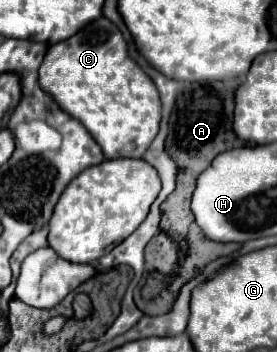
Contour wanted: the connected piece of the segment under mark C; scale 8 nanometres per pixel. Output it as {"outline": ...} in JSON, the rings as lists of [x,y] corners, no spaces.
{"outline":[[[107,18],[93,20],[85,28],[81,28],[75,36],[49,46],[39,68],[39,86],[49,96],[53,96],[53,100],[65,114],[79,120],[89,130],[93,140],[101,146],[105,158],[133,158],[133,156],[141,158],[143,152],[149,148],[149,142],[153,142],[153,138],[159,132],[161,104],[155,84],[127,56],[127,44],[121,32]]]}

